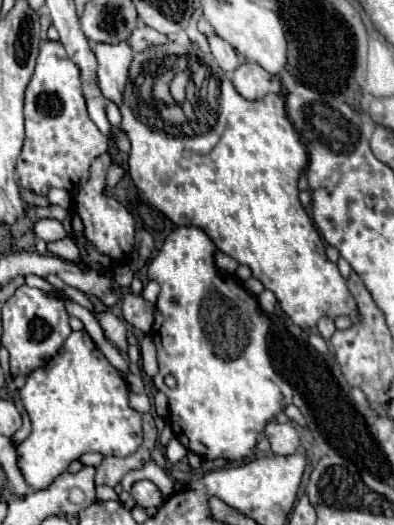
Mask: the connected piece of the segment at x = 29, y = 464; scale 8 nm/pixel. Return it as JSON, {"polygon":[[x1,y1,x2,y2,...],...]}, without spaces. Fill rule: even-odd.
{"polygon":[[85,331,71,333,57,357,53,357,45,367,27,375,27,383,19,395,31,419,31,433,17,445,17,467,27,485,35,491,47,489,59,475,67,471,69,463,79,459,83,453,97,451,105,457,127,457,135,453,143,441,141,415,129,407,127,383,119,377,117,369,103,357,103,353,95,347,93,339]]}

